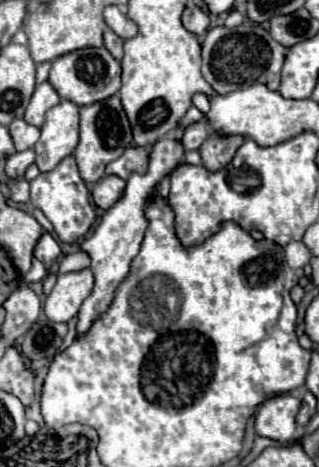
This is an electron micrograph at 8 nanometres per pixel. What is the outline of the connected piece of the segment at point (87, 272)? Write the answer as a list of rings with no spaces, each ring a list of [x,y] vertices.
[[[83,269],[77,273],[61,273],[55,281],[53,291],[45,299],[45,315],[53,323],[67,323],[73,319],[85,301],[85,297],[91,293],[93,277],[91,269]]]

